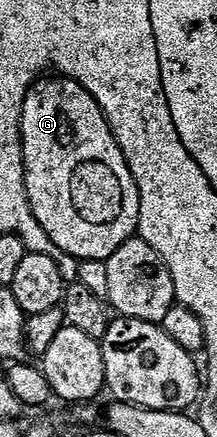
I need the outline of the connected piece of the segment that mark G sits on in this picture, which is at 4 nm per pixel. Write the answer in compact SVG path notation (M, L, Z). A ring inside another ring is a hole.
M52 76L49 82L44 81L37 80L28 89L20 117L20 139L24 141L24 187L28 203L38 224L46 228L50 240L54 240L62 252L84 264L107 263L108 258L137 233L140 224L140 197L134 176L94 96L70 78Z

